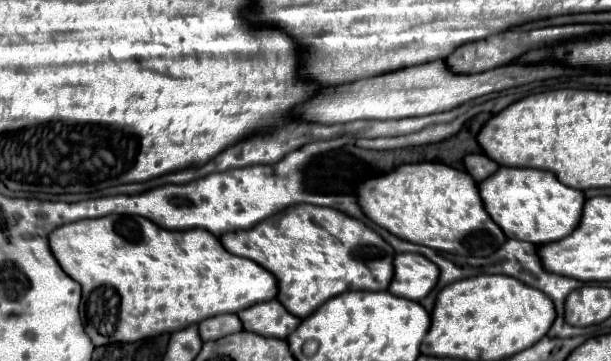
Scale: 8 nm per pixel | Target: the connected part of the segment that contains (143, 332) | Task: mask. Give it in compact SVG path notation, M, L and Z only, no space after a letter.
M106 215L106 217L98 217L98 219L82 219L82 221L74 221L68 225L62 225L58 229L54 229L50 233L50 249L56 257L56 261L60 263L60 267L82 285L82 303L80 303L80 315L84 319L84 327L86 333L90 335L90 339L94 341L94 345L106 345L106 343L132 343L132 341L140 341L140 339L150 339L162 333L174 333L180 331L188 325L200 323L208 317L220 315L220 313L240 313L242 309L248 309L256 303L262 301L270 301L276 297L276 279L270 271L264 271L264 267L258 267L258 263L252 263L250 259L244 257L236 257L232 253L228 253L224 249L224 245L220 243L220 239L208 231L202 229L190 229L190 231L168 231L158 227L156 223L144 219L144 217L126 217L126 215Z

